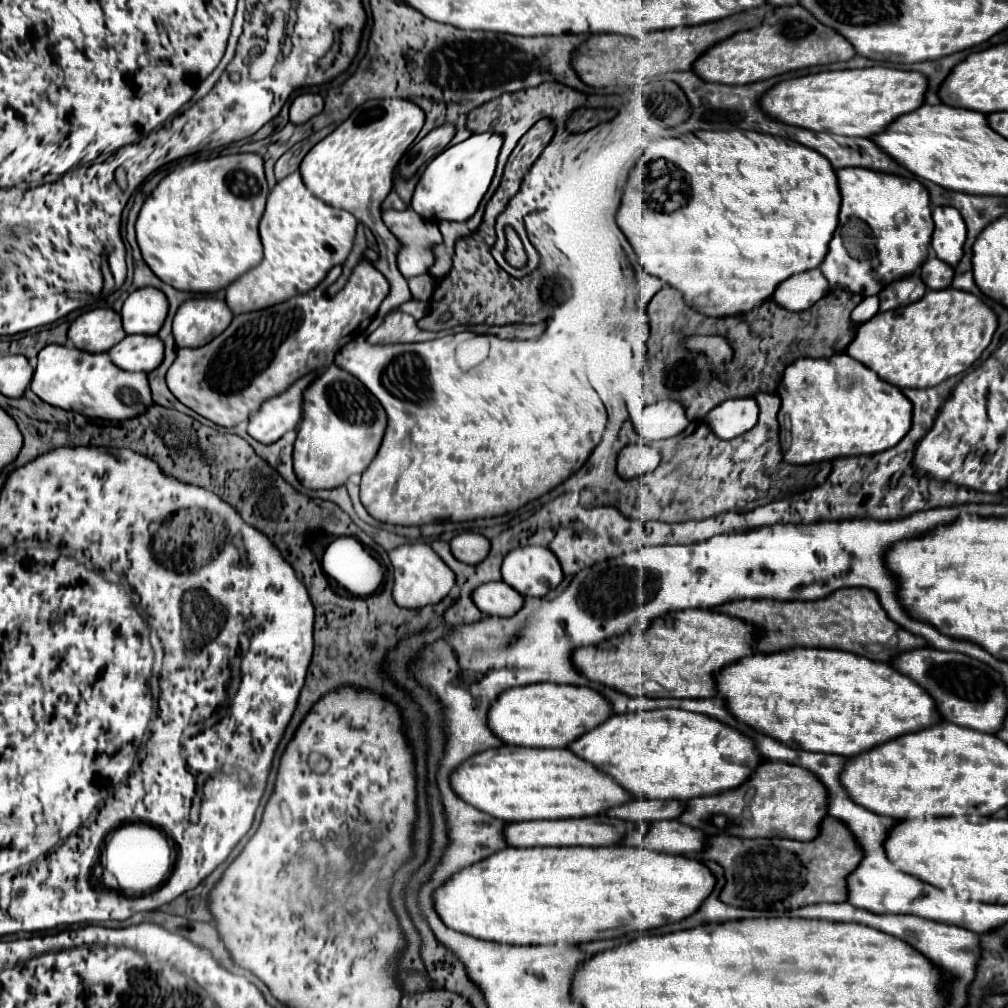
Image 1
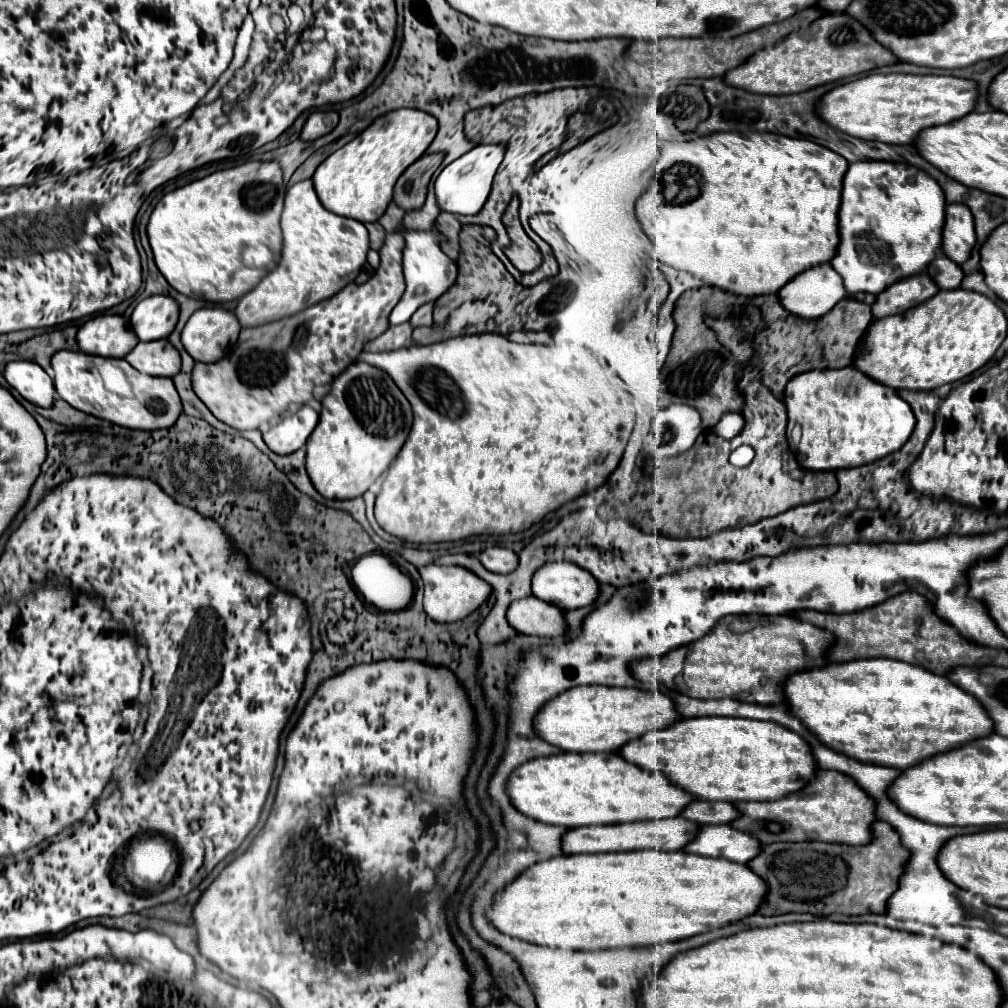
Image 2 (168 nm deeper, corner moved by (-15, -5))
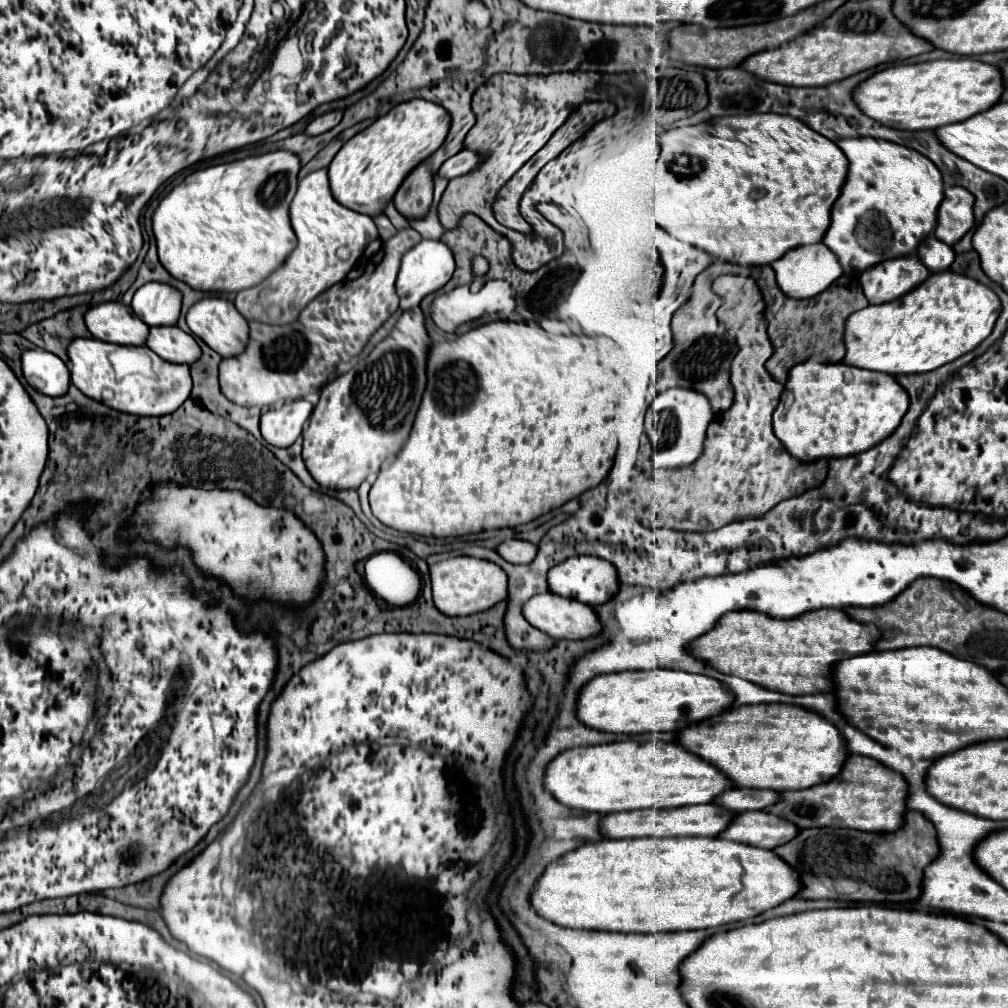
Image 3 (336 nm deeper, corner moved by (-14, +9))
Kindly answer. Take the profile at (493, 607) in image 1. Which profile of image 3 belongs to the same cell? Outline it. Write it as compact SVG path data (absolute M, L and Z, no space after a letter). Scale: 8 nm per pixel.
M543 593L543 595L535 595L531 597L525 607L523 607L523 615L525 619L537 627L539 631L547 633L549 637L553 639L569 639L569 641L583 641L583 639L589 639L589 637L595 637L603 631L603 625L601 625L601 619L599 615L595 613L595 609L591 605L585 605L581 601L575 601L575 599L565 599L565 597L559 597L555 593Z

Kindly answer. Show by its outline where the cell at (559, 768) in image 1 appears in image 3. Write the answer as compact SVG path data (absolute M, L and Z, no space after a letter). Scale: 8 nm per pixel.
M651 739L645 743L621 741L587 745L563 751L545 771L547 791L563 805L593 813L635 809L671 809L697 803L713 803L715 797L733 789L731 781L715 765L697 757L677 743Z

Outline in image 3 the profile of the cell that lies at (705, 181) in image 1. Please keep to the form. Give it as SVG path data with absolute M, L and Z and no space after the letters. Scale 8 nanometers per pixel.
M775 113L715 117L693 127L671 129L661 133L659 145L659 161L681 161L681 167L675 175L667 173L667 199L657 223L671 237L737 265L771 265L789 249L819 243L849 171L849 161L837 143L799 119Z

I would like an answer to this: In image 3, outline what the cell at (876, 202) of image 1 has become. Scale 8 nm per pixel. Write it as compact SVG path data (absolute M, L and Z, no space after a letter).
M851 137L839 139L837 145L849 159L849 177L843 185L841 197L833 205L831 227L827 229L823 243L839 257L845 273L849 275L855 275L859 273L859 269L867 269L867 265L875 265L891 257L913 255L919 241L923 241L923 237L927 237L935 229L937 209L943 201L941 171L919 151L885 139Z

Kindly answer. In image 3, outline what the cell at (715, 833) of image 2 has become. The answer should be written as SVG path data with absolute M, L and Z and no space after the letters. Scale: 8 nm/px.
M745 811L735 817L727 831L719 837L733 839L737 843L749 843L761 849L775 849L791 841L799 833L799 827L791 821L767 811Z

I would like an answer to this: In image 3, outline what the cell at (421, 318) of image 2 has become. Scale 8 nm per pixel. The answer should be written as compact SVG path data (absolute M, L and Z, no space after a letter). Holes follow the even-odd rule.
M419 307L403 311L395 329L369 353L369 357L359 359L351 371L323 385L319 403L303 429L303 461L321 487L333 491L357 489L369 473L375 473L389 455L397 453L405 445L427 385L427 353L431 343L423 311ZM371 421L389 421L389 427L395 429L381 429L371 425Z

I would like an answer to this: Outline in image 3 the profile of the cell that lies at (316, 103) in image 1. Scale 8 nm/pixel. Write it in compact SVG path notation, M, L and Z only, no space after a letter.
M329 111L329 113L325 113L325 115L317 117L317 119L313 119L313 121L307 125L305 133L307 133L307 135L321 135L321 133L333 129L333 127L341 121L341 117L343 117L341 111Z

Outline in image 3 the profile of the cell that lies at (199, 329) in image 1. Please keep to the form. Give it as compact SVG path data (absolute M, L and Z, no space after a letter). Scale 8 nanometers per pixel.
M207 297L195 303L187 313L187 325L193 331L193 335L201 337L213 351L217 351L221 357L235 357L237 353L243 353L249 343L249 323L247 319L235 309L235 305L221 297Z

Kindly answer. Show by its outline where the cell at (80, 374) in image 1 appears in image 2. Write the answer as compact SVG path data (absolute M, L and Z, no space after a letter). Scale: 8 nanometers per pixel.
M64 349L64 351L54 353L52 369L56 373L54 375L54 389L56 389L58 397L82 413L94 415L98 419L104 419L104 421L110 421L110 423L116 423L116 425L128 427L128 429L154 431L154 429L172 427L172 423L176 423L176 419L182 413L182 407L180 407L180 397L178 397L170 377L142 375L136 369L132 369L124 359L114 359L114 365L126 373L130 387L132 387L132 393L134 393L134 397L120 397L120 395L110 393L102 385L98 365L104 361L106 361L104 357L86 355L82 351L66 351Z

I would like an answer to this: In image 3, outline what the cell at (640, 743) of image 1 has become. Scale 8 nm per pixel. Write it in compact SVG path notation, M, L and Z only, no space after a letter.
M739 705L715 719L679 731L679 743L719 767L735 787L791 791L837 777L849 757L841 731L823 715L799 705Z

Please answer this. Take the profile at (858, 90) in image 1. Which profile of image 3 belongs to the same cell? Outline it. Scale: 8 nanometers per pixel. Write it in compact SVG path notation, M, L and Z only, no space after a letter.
M949 59L949 61L927 61L915 65L895 65L883 69L863 81L859 85L859 105L863 105L863 113L867 113L875 121L883 121L883 125L891 125L897 129L939 129L949 123L959 123L969 119L973 113L983 113L999 103L1003 95L1003 75L997 67L973 61L973 59Z

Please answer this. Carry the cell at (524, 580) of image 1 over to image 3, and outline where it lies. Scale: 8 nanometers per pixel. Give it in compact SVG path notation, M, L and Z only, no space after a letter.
M579 555L579 557L571 557L571 559L555 565L555 569L551 569L549 589L555 595L567 597L567 599L577 599L587 605L603 605L619 593L619 577L617 577L615 565L611 565L609 561L591 557L591 555L589 557Z

